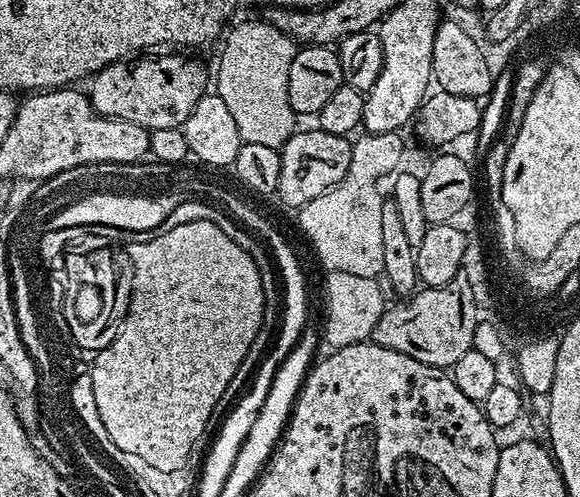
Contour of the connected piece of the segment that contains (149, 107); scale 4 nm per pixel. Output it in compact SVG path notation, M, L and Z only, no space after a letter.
M180 54L184 56L152 56L149 60L140 60L137 62L133 68L127 68L127 63L117 62L114 64L108 64L101 72L95 73L91 77L90 83L92 83L92 89L87 89L86 95L89 100L91 100L92 105L94 106L94 110L100 116L109 116L110 118L118 118L119 120L125 120L126 122L134 122L138 126L142 126L143 128L147 128L149 130L166 130L167 128L180 128L186 122L186 118L190 118L190 110L194 110L194 106L200 101L201 96L205 95L207 86L210 84L210 76L204 73L204 68L199 64L196 60L191 60L191 55L188 54Z

